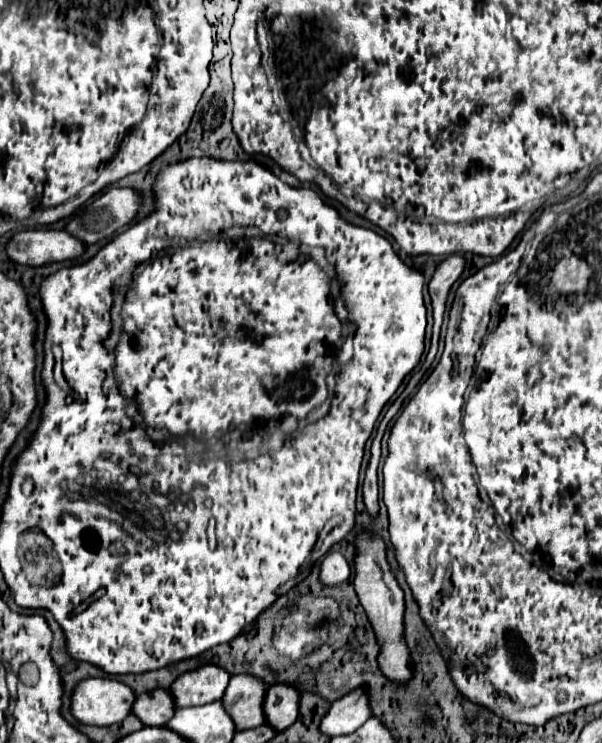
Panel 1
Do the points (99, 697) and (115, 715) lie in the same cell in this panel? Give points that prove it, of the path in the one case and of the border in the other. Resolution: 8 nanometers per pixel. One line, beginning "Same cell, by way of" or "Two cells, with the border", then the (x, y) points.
Same cell, by way of (103, 712)

